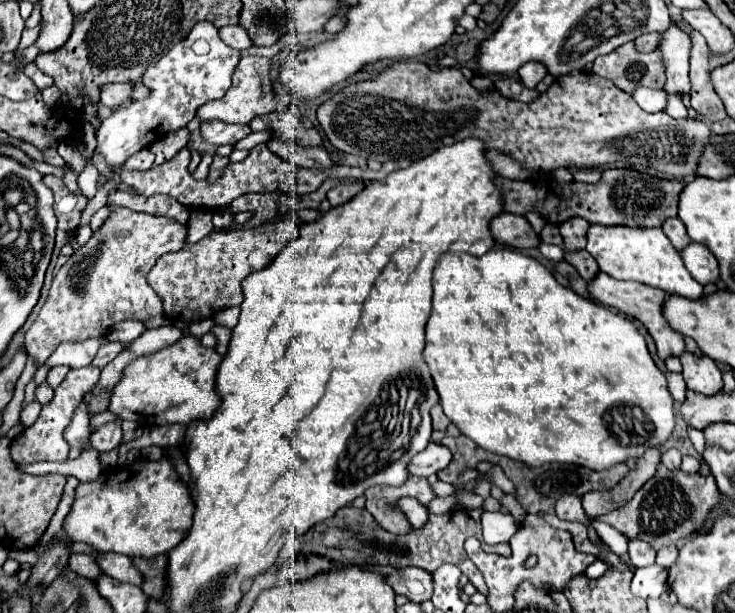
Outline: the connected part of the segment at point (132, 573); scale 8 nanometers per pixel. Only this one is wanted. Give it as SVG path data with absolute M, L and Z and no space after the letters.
M98 553L96 555L96 565L100 567L102 573L118 579L118 581L126 581L132 585L142 585L142 575L140 571L132 565L130 557L120 555L120 553Z

